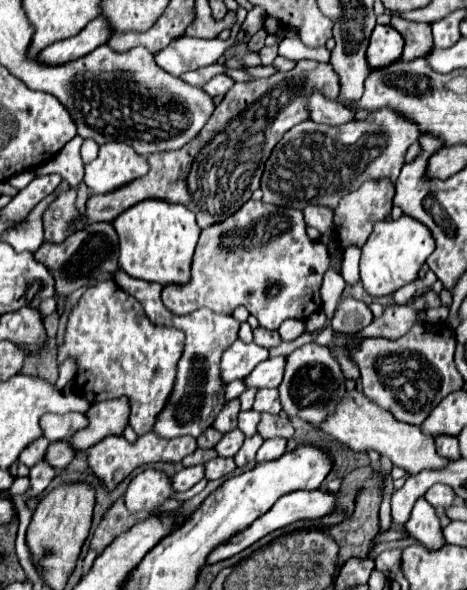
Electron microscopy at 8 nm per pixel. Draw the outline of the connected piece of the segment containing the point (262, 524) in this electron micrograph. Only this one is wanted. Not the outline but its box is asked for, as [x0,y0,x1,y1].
[208,488,338,564]

